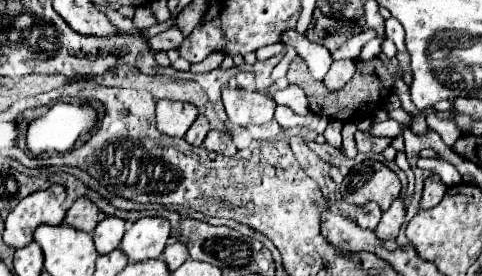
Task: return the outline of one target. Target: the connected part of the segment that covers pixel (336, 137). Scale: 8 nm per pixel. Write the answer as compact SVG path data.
M330 122L324 130L324 138L330 146L340 148L342 146L342 122Z

